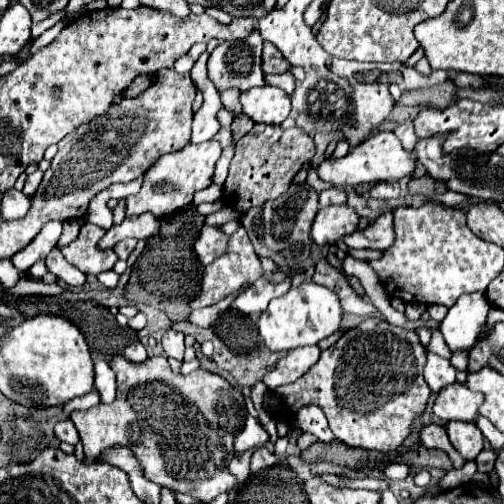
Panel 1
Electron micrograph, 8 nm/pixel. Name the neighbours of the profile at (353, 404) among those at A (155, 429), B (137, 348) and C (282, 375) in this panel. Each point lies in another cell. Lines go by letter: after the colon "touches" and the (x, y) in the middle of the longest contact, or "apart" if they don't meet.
A: apart
B: apart
C: touches (301, 376)

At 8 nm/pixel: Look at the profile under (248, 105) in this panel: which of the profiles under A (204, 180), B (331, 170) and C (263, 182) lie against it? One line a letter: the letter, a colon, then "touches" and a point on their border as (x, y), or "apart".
A: apart
B: apart
C: touches (268, 123)

